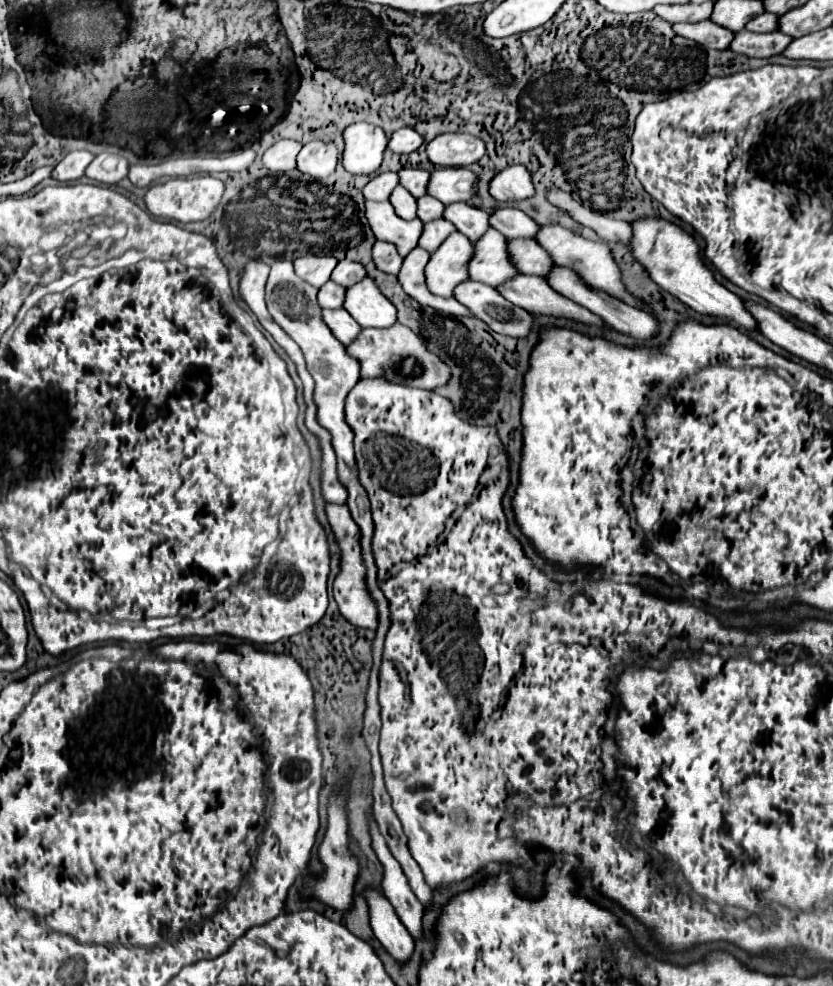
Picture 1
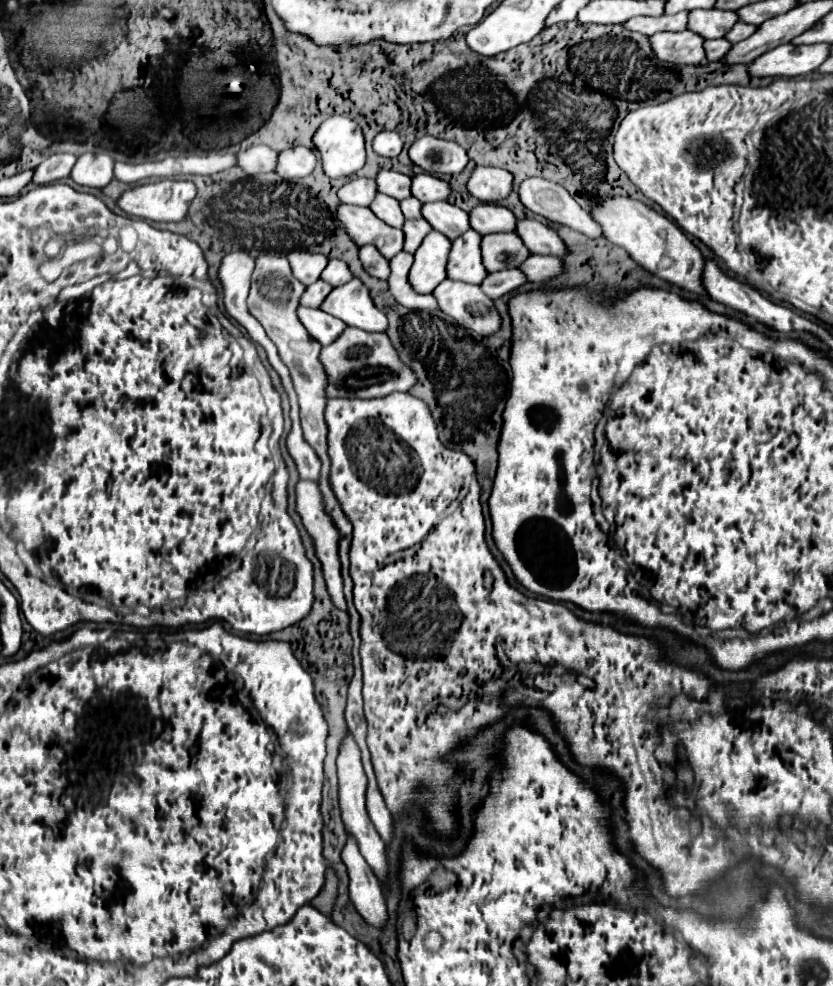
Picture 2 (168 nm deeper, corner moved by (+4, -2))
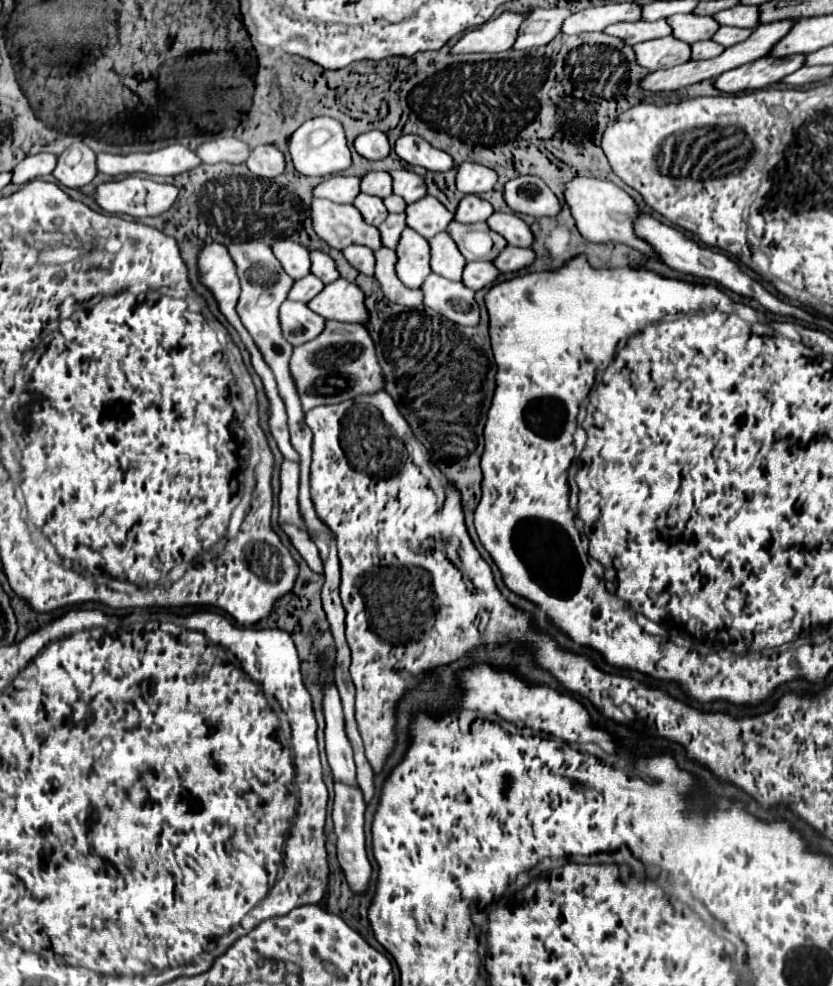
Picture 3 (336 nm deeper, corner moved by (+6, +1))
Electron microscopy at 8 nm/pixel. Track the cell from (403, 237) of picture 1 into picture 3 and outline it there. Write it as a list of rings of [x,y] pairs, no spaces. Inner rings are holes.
[[[312,199],[310,217],[314,233],[334,249],[342,251],[348,245],[364,245],[370,249],[382,247],[378,229],[366,225],[354,205],[338,205],[326,199]]]

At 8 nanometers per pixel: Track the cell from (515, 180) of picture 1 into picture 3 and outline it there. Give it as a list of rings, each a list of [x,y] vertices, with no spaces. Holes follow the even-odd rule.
[[[460,163],[456,169],[456,187],[462,193],[486,193],[496,185],[496,173],[478,163]]]

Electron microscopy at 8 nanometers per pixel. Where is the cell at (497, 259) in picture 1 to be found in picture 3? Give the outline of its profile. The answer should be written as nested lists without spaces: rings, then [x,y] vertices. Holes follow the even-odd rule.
[[[438,233],[432,239],[428,239],[428,243],[430,243],[430,269],[436,275],[446,277],[450,281],[462,281],[462,265],[466,261],[458,253],[454,241],[450,241],[450,235]]]

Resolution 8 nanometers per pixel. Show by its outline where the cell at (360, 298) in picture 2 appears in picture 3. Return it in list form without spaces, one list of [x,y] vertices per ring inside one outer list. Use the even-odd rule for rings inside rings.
[[[336,279],[324,285],[324,289],[316,297],[312,297],[306,305],[324,319],[344,323],[366,321],[362,291],[354,283],[348,283],[346,279]]]

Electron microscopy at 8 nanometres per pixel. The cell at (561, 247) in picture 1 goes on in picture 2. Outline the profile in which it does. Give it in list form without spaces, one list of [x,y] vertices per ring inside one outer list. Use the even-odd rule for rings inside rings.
[[[518,220],[516,234],[520,234],[520,238],[524,240],[524,244],[532,254],[542,254],[542,256],[552,254],[562,258],[568,252],[558,232],[538,220]]]

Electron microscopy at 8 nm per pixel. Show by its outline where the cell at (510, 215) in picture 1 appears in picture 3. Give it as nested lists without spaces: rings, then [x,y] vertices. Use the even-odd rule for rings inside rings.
[[[466,195],[456,213],[454,213],[454,219],[458,223],[478,223],[478,221],[486,221],[486,217],[490,217],[492,213],[492,205],[484,199],[480,199],[478,195]]]

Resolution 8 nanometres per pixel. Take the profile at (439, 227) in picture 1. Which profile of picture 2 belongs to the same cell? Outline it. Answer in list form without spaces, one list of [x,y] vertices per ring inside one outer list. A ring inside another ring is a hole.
[[[424,218],[420,220],[406,220],[404,222],[404,250],[406,252],[416,252],[416,248],[422,244],[422,240],[434,230]]]

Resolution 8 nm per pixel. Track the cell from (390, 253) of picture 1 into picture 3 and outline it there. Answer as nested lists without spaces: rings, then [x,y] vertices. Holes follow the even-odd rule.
[[[352,245],[352,247],[346,247],[342,253],[344,253],[344,257],[350,261],[350,265],[354,269],[358,269],[364,275],[372,275],[372,271],[374,271],[374,255],[372,255],[370,249],[360,247],[360,245]]]

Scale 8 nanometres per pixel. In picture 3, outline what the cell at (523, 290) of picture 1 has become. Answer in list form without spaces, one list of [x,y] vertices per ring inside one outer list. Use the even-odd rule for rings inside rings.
[[[466,263],[464,273],[462,273],[462,283],[468,289],[478,291],[478,289],[490,285],[496,277],[498,277],[498,271],[494,269],[492,263]]]

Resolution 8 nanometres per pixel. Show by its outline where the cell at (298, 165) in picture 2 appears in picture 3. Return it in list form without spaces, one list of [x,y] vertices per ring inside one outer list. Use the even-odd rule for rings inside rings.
[[[258,145],[250,151],[246,159],[246,167],[256,175],[264,179],[274,179],[284,171],[284,157],[282,153],[272,145]]]

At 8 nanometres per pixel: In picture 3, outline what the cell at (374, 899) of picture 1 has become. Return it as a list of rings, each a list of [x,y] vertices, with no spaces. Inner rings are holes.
[[[334,781],[334,809],[332,809],[332,821],[334,821],[334,835],[336,835],[336,849],[338,849],[338,861],[346,873],[346,879],[352,887],[352,891],[362,893],[368,889],[370,883],[370,861],[366,857],[364,849],[364,797],[362,791],[354,785],[346,785],[340,781]]]

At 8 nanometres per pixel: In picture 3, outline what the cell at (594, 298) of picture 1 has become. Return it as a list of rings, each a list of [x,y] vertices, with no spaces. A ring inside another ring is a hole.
[[[506,247],[498,253],[498,257],[492,261],[494,267],[502,273],[512,273],[528,267],[534,261],[534,251],[520,249],[520,247]]]

